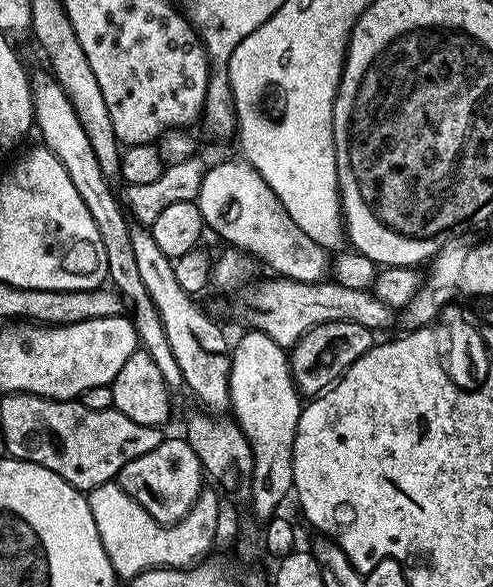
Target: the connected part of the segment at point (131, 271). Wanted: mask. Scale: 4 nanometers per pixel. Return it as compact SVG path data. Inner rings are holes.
M49 70L33 72L30 88L34 102L34 127L42 134L41 142L53 152L64 165L64 169L68 169L68 177L72 177L72 185L76 185L76 193L80 193L80 201L88 205L88 213L92 213L92 221L96 221L96 229L100 229L100 241L104 241L104 253L108 257L106 273L109 282L125 299L129 310L130 307L134 310L132 322L138 334L141 350L148 352L152 361L156 361L167 387L181 388L183 379L180 366L176 363L172 346L168 343L160 313L153 304L152 297L148 295L148 290L144 287L139 274L139 267L136 266L135 250L132 249L130 236L131 222L119 196L117 199L113 189L110 188L111 180L102 171L100 161L96 161L96 149L92 149L92 141L88 141L88 133L84 133L84 125L80 125L80 117L76 109L70 104L69 97Z

